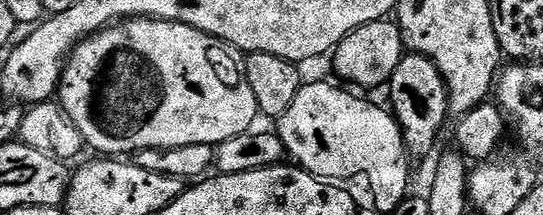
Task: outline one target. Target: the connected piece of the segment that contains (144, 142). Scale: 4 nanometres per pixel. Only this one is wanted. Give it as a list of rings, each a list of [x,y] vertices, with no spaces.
[[[148,16],[121,20],[109,27],[101,28],[100,31],[85,37],[80,44],[77,44],[72,49],[72,54],[68,57],[68,62],[64,65],[64,72],[60,76],[58,103],[70,118],[70,122],[74,122],[74,126],[78,126],[85,145],[89,149],[97,148],[100,151],[97,153],[107,154],[112,158],[123,157],[125,155],[123,152],[135,154],[147,148],[177,148],[178,146],[194,146],[195,144],[215,146],[230,138],[238,138],[243,132],[249,131],[255,125],[252,123],[258,120],[254,90],[250,90],[250,82],[244,76],[242,56],[237,49],[227,44],[226,41],[214,38],[189,24],[173,20],[152,20]]]

